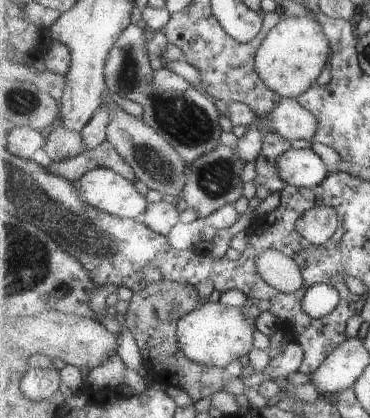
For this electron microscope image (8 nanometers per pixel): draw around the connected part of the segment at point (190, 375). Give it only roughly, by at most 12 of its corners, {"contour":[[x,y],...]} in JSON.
{"contour":[[148,283],[124,325],[151,381],[199,402],[227,386],[224,368],[189,360],[178,322],[201,305],[194,285]]}

